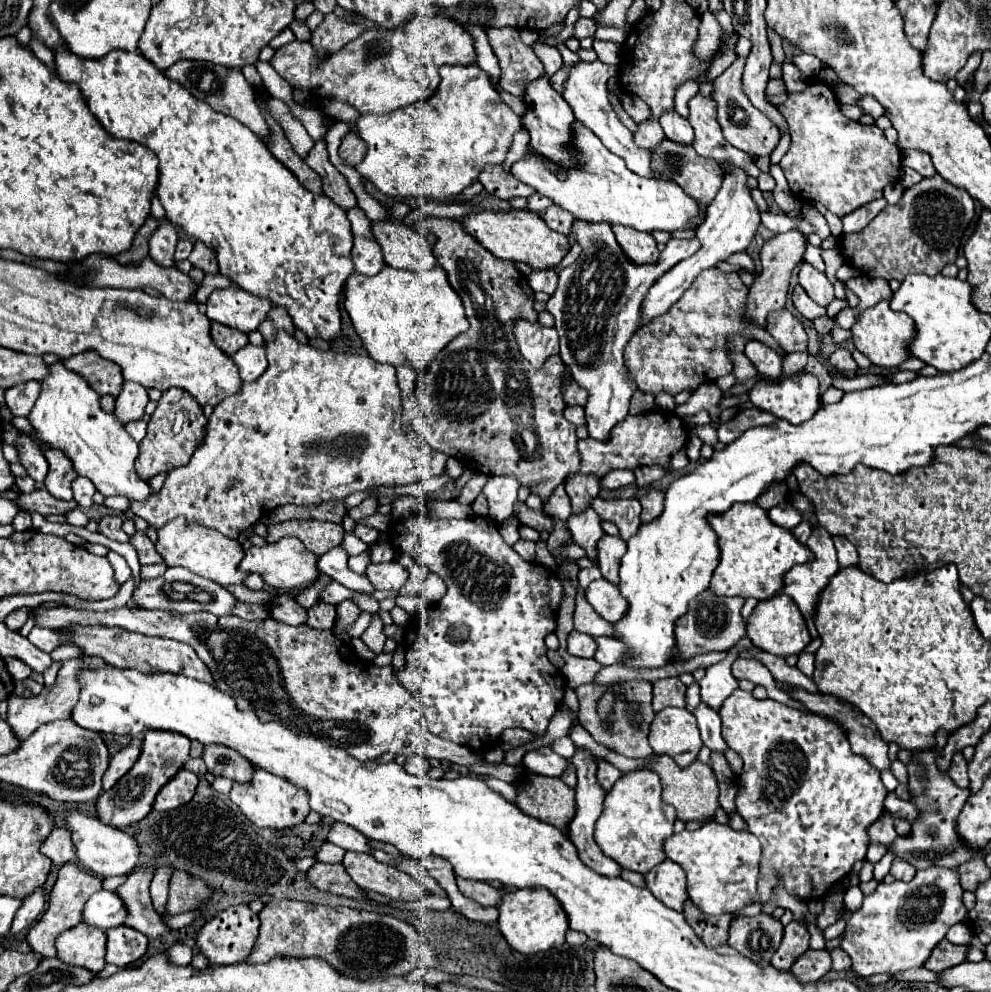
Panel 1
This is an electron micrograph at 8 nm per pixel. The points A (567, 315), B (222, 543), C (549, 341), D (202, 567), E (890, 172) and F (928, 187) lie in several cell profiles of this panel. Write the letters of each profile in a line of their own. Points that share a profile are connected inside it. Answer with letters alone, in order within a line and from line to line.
A
B D
C
E
F

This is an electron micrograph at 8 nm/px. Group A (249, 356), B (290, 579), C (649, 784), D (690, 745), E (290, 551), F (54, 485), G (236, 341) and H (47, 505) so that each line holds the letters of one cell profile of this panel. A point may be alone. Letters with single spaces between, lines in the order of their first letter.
A
B E
C
D
F
G
H

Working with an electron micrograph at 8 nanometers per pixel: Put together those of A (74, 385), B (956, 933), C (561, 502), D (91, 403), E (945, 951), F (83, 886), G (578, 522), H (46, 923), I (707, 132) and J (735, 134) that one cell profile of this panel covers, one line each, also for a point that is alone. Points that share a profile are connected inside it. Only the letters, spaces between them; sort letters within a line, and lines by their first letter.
A D
B
C
E
F H
G
I
J

